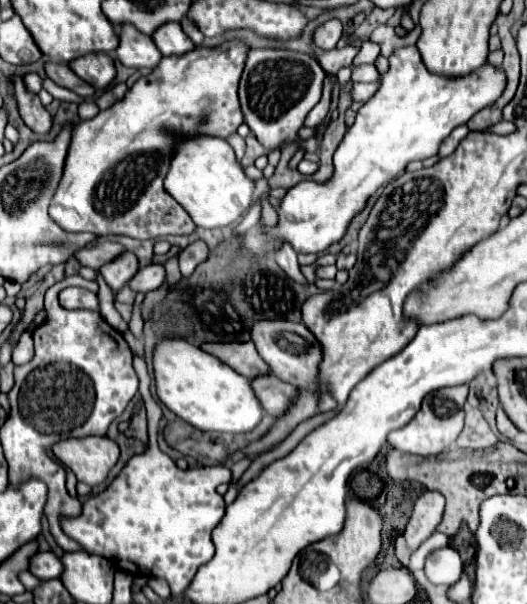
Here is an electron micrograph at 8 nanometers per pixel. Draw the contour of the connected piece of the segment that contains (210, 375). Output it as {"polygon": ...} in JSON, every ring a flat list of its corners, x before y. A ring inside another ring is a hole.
{"polygon":[[162,339,152,355,158,399,180,419,202,431,246,433,262,419,262,407,250,387,250,379,226,367,220,359,186,343,184,339]]}

